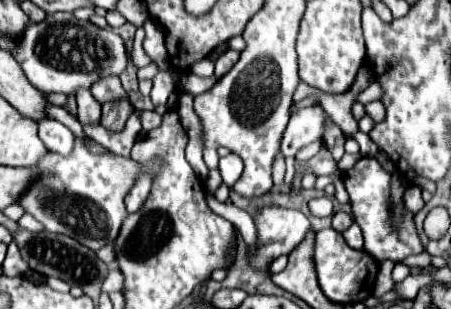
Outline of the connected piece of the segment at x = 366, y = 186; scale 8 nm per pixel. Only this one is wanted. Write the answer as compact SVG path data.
M361 158L351 170L345 173L343 182L350 194L350 200L352 200L354 222L360 226L360 230L364 234L364 250L368 254L372 254L378 262L382 262L382 260L402 262L404 258L408 258L412 254L424 252L416 226L414 226L414 222L410 222L412 220L410 212L404 212L404 222L400 222L398 228L394 230L392 216L390 216L390 174L384 172L376 158Z

